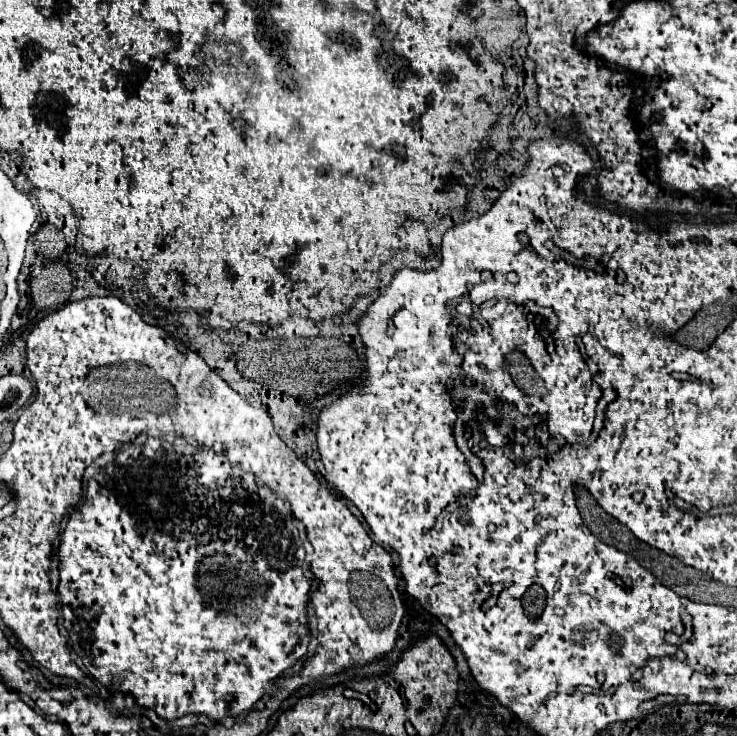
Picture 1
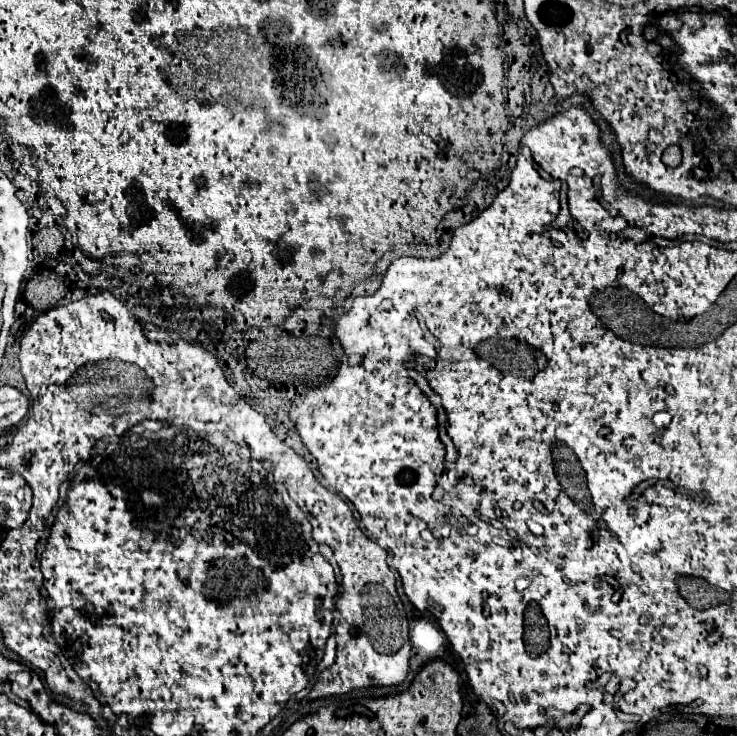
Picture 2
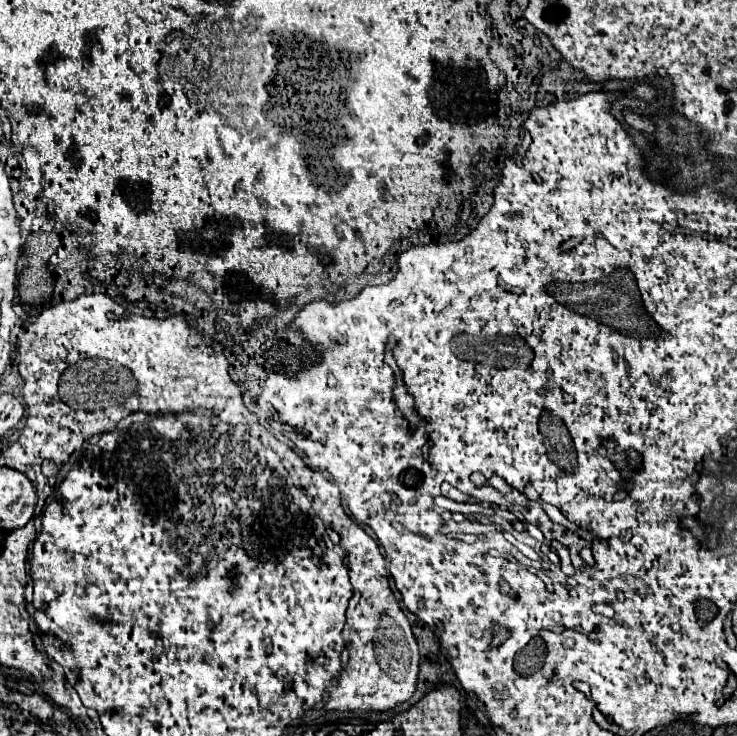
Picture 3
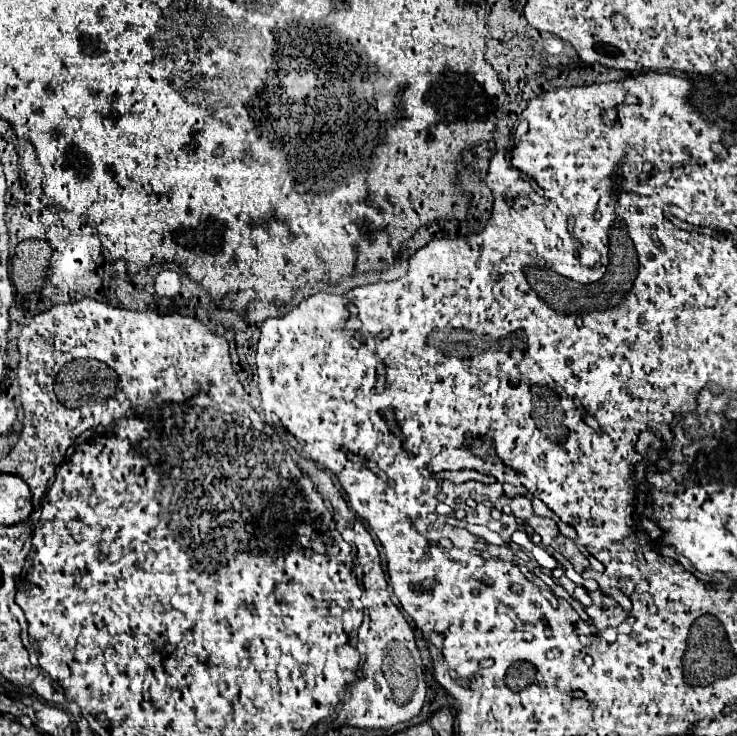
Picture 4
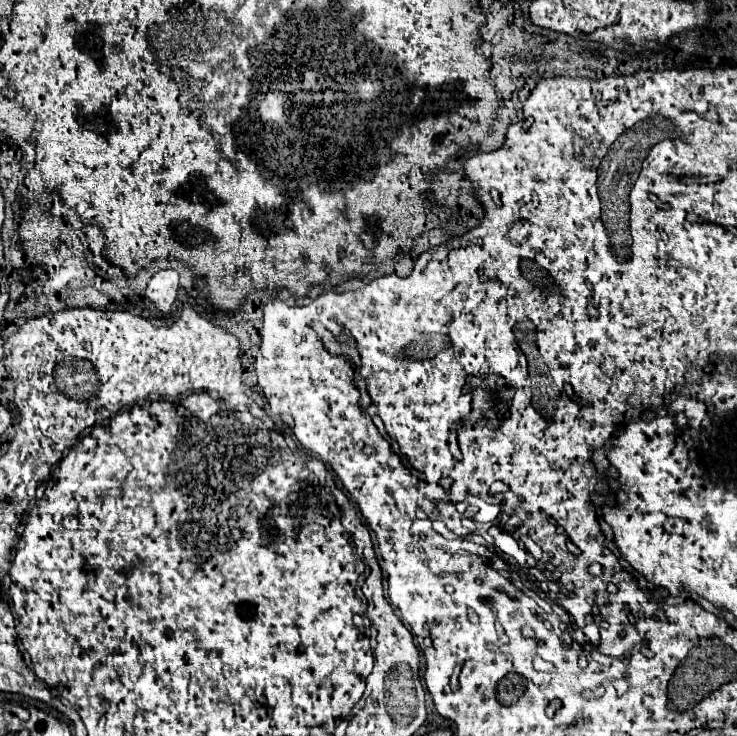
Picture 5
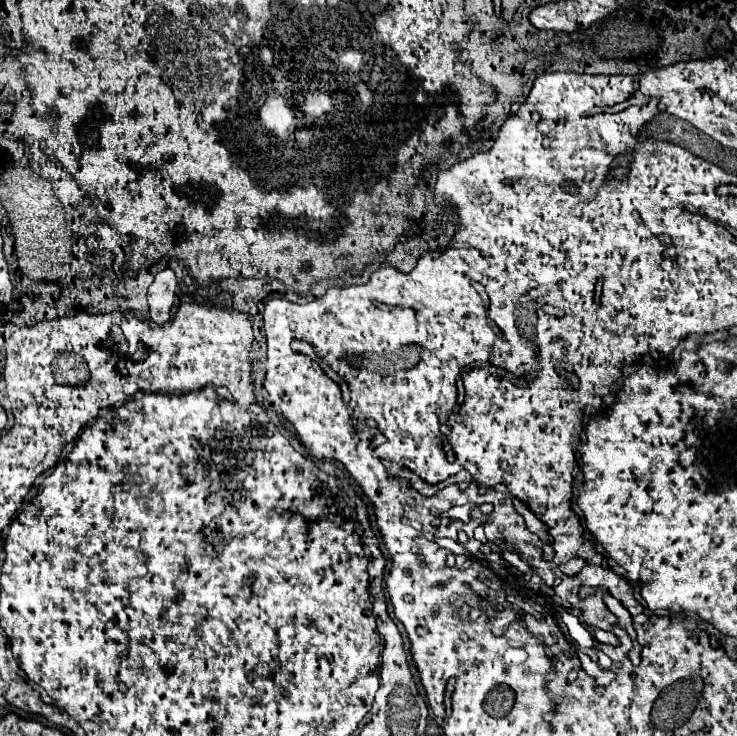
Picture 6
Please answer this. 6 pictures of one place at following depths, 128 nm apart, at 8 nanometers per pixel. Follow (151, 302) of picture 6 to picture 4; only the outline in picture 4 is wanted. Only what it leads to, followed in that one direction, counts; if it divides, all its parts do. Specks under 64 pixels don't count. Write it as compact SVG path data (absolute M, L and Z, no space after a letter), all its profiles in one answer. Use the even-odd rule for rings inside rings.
M162 270L154 280L154 290L158 296L176 296L180 290L180 276L174 270Z

